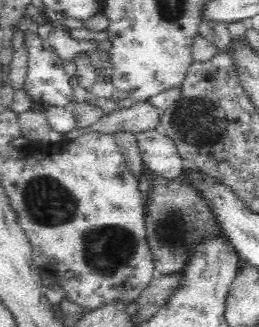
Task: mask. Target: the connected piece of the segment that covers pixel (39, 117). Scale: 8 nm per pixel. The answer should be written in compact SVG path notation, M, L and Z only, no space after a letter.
M25 111L18 114L21 135L33 144L62 142L63 134L58 133L47 122L44 111Z

